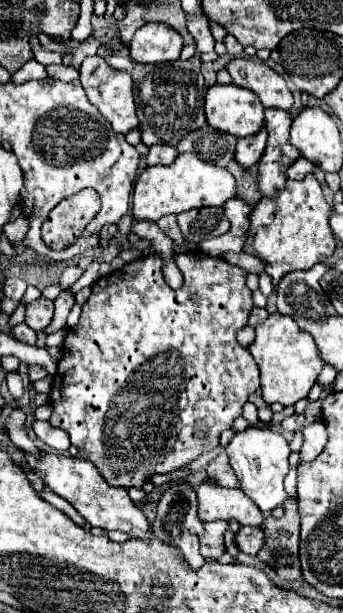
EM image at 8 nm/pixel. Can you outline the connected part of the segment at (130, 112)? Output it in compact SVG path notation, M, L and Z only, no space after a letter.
M98 55L86 57L80 67L80 81L82 87L90 99L92 105L98 107L102 117L106 117L112 125L114 131L128 133L130 129L138 127L138 117L136 117L136 105L134 105L134 91L132 91L132 79L124 71L114 71L112 67L106 65L106 61Z

